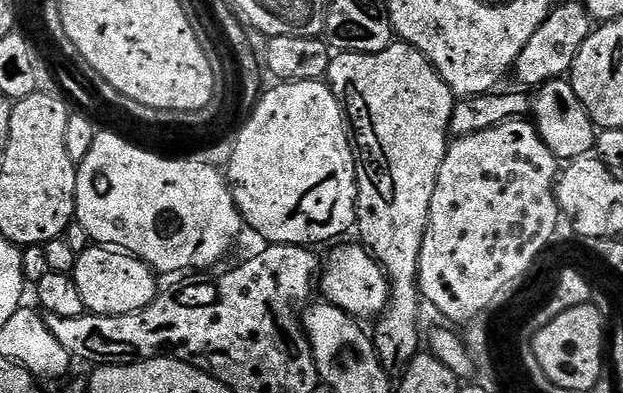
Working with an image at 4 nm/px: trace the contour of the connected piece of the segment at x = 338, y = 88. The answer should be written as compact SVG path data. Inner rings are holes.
M396 39L377 53L341 53L333 56L328 68L327 84L346 110L354 145L358 150L356 170L356 224L360 229L359 240L365 249L384 266L390 282L390 298L387 308L375 322L376 330L370 336L378 351L382 367L390 375L399 375L422 352L420 345L420 296L419 259L422 239L428 230L430 199L434 199L434 183L438 183L438 171L450 144L452 112L457 98L452 88L438 75L436 68L414 46Z

